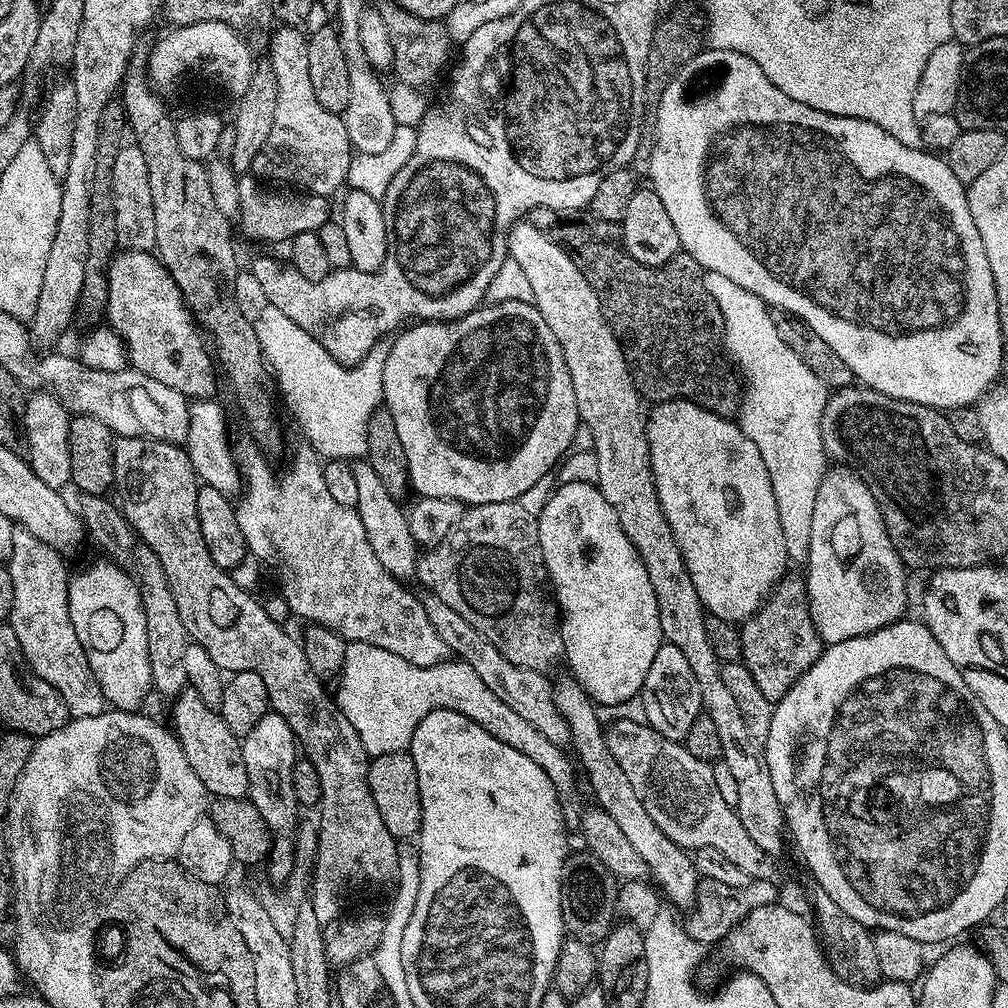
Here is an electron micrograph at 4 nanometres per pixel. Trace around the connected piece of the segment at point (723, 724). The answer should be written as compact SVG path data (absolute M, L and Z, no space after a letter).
M527 222L513 224L508 229L508 255L511 260L518 262L518 266L522 266L522 274L526 274L526 282L530 282L532 303L542 314L542 318L546 318L546 326L550 326L554 338L558 338L558 346L562 346L566 370L570 370L570 382L574 382L574 402L578 402L580 423L588 428L592 435L590 452L591 455L596 455L594 483L606 498L606 502L614 506L626 538L630 538L646 566L646 574L650 574L650 586L654 586L654 598L658 598L661 637L667 643L678 646L678 650L682 650L683 656L686 657L690 670L694 670L703 715L710 717L714 721L714 727L718 729L718 738L722 742L722 763L730 766L730 775L738 786L738 802L734 807L742 826L746 826L746 834L750 834L750 838L754 838L754 842L758 842L758 846L762 846L764 852L773 858L779 857L779 852L784 848L786 821L782 806L778 802L778 794L774 794L774 778L770 778L770 766L766 766L763 747L752 737L750 730L746 730L746 722L742 719L734 697L722 682L722 662L714 654L714 646L710 646L708 641L704 604L698 598L698 590L694 590L694 582L690 582L690 574L686 570L682 550L678 550L678 542L674 542L670 522L666 522L666 514L662 514L650 466L646 416L643 411L640 413L642 397L636 383L632 381L632 371L628 369L622 346L614 330L610 330L608 320L598 302L598 294L594 294L590 282L586 282L582 270L578 270L570 254L566 254L562 246L558 246L542 230L538 230L538 226Z

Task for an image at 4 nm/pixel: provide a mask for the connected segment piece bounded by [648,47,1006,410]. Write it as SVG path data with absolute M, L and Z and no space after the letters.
M709 47L707 50L701 50L694 58L690 58L690 62L686 62L686 66L682 66L675 78L666 86L660 99L660 105L654 110L654 116L656 116L656 141L650 144L650 170L648 171L650 186L658 194L658 198L662 198L662 206L666 206L666 211L670 213L670 222L674 222L674 230L678 230L681 249L689 256L694 257L705 272L723 274L725 278L730 278L730 282L738 282L738 286L742 286L742 290L750 290L750 294L762 298L764 303L773 309L787 312L788 315L801 320L806 326L810 326L810 330L814 330L814 334L818 334L818 338L823 338L830 346L830 350L834 350L834 354L838 354L838 358L842 358L842 362L846 362L846 366L850 366L853 377L863 387L873 388L876 392L886 394L890 398L898 398L906 402L921 404L927 408L941 410L967 408L975 405L976 401L999 381L996 379L1000 376L1000 367L1004 364L1006 349L1002 346L1002 330L1000 329L998 294L994 286L994 274L990 274L990 258L986 258L986 246L982 246L982 234L978 234L978 226L974 226L974 218L970 215L966 185L958 178L954 178L954 170L950 170L947 159L924 148L902 146L902 142L898 142L898 138L894 138L894 134L886 134L886 130L882 130L882 126L874 126L874 122L846 118L845 116L831 116L822 110L814 110L814 106L802 106L802 102L794 102L794 98L782 94L782 90L778 90L778 86L774 86L774 82L770 82L770 78L766 78L766 74L762 74L758 62L754 62L750 58L746 58L746 54L738 54L734 50L718 50Z

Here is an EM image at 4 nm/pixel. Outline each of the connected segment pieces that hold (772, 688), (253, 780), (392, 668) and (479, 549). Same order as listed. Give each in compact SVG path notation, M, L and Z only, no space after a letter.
M785 575L784 579L768 593L764 604L740 628L742 663L754 674L754 682L766 698L773 702L782 699L790 686L819 658L826 645L818 630L812 625L808 609L808 586L803 575Z
M269 712L259 720L258 726L250 730L250 734L242 737L240 756L246 766L248 779L247 799L262 814L262 822L266 822L273 839L270 855L266 861L268 876L272 880L284 880L292 872L292 863L296 860L297 845L293 840L293 833L298 827L296 812L298 805L294 798L294 766L298 759L298 745L296 736L290 730L290 722L282 718L277 712Z
M366 642L349 643L346 650L346 662L340 671L336 686L336 692L334 688L336 705L340 707L342 714L346 714L346 718L350 718L350 726L354 726L354 730L358 730L358 738L362 738L362 746L368 752L369 757L409 751L412 747L414 730L422 722L422 718L426 718L426 714L430 714L434 710L445 708L454 710L458 714L466 714L466 718L478 722L478 726L482 726L482 730L494 734L494 738L506 742L506 746L514 746L514 750L522 750L522 754L526 754L526 758L538 762L538 766L542 766L542 770L546 770L546 778L556 789L557 795L566 798L566 795L572 793L576 788L578 768L570 756L570 761L568 761L567 751L554 746L554 742L550 742L550 738L545 738L539 730L534 730L534 726L530 726L530 722L526 722L526 718L518 718L518 714L514 714L514 710L510 710L510 706L506 706L506 702L502 702L502 698L497 698L487 688L486 682L482 682L482 678L478 678L478 674L474 674L474 670L470 670L470 666L466 666L466 662L449 658L434 666L414 666L410 662L406 662L406 658L398 658L398 654L390 654L390 650L382 650L378 646L370 646Z
M515 500L475 505L476 525L473 528L457 526L454 530L450 530L450 534L446 534L446 538L442 538L442 542L438 542L433 548L427 549L416 561L415 579L417 581L421 580L428 587L425 589L431 595L442 598L442 602L446 602L446 606L450 606L450 610L458 610L458 614L462 614L462 618L466 618L466 622L470 622L470 626L474 626L474 630L478 630L478 634L486 634L486 638L490 638L490 642L498 650L498 654L502 654L502 658L510 658L510 662L514 662L514 666L526 666L530 670L547 673L548 668L554 667L558 662L561 663L564 655L564 643L562 642L562 630L560 629L561 619L553 589L550 587L548 571L542 558L542 546L538 538L537 513L535 511L531 512L528 508L523 508L522 505L523 503Z

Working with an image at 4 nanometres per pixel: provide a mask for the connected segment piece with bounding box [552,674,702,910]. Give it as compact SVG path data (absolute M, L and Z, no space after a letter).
M571 674L555 677L552 685L552 697L554 706L558 706L558 714L566 718L568 727L568 739L571 747L576 747L575 759L579 767L588 775L588 784L592 787L592 792L596 795L595 803L605 812L614 818L618 825L618 830L626 834L630 841L630 846L634 846L638 856L646 862L648 867L648 876L654 881L655 887L675 906L677 909L691 909L696 903L696 888L700 885L702 879L699 872L696 871L696 861L685 849L680 848L673 840L666 838L662 830L646 814L646 806L642 806L638 794L634 794L622 766L613 760L608 749L608 737L606 728L601 723L597 712L597 705L586 694L586 690Z

